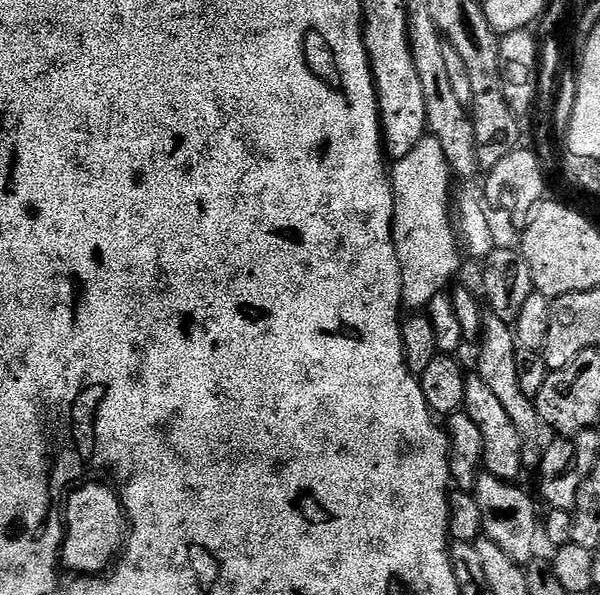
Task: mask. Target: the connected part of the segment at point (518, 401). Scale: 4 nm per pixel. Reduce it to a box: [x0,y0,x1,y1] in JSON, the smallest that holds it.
[475,312,542,467]

